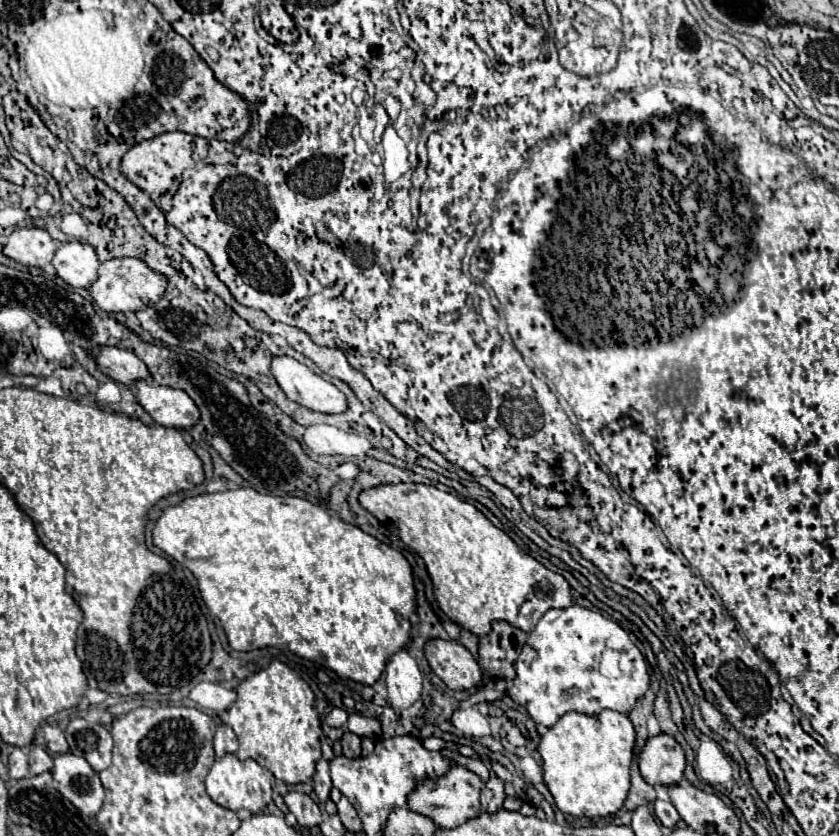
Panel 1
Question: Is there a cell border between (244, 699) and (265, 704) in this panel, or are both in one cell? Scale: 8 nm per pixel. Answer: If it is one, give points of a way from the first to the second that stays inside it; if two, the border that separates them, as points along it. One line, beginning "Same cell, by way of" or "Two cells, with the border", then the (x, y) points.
Same cell, by way of (246, 697)

